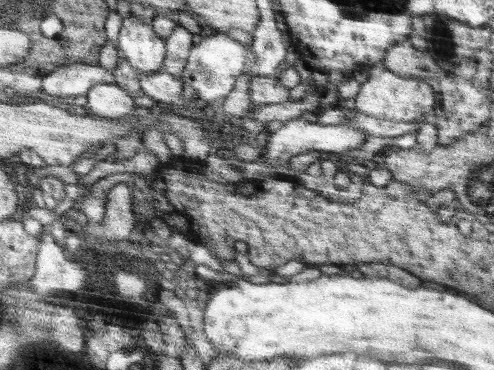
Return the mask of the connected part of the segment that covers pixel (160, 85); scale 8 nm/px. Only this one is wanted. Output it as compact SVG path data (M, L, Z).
M160 70L147 76L139 76L139 82L142 94L150 96L156 103L184 105L181 99L184 86L180 78Z

